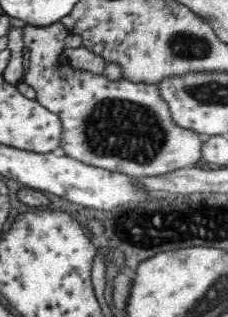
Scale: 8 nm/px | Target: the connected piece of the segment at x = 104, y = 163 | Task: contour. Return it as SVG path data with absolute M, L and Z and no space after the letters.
M59 20L54 23L49 23L45 26L35 26L27 23L20 28L22 30L22 39L26 50L29 52L29 62L30 69L28 73L24 75L24 82L29 84L34 90L36 100L41 106L45 107L49 112L52 112L61 123L61 134L59 141L58 152L69 158L83 162L93 167L101 167L110 171L115 171L118 173L123 173L129 177L138 176L159 176L160 174L165 174L168 172L173 172L174 170L192 166L195 162L202 158L201 156L201 144L203 143L203 136L197 132L192 132L191 130L185 130L184 128L179 128L172 120L169 114L169 109L165 101L158 95L157 87L155 84L147 83L137 83L136 81L127 79L116 79L109 80L109 78L103 74L95 74L93 72L83 72L81 69L76 69L69 67L68 65L61 64L61 53L65 51L65 38L71 33L67 27Z

